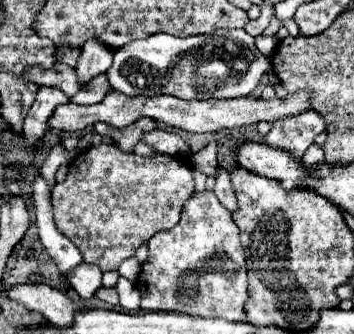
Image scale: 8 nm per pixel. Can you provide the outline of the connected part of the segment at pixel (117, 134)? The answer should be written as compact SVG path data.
M142 117L142 119L138 119L138 121L134 121L132 125L122 127L122 129L112 127L112 125L108 125L108 123L96 123L96 125L94 125L94 131L100 133L100 135L110 135L110 137L118 143L120 149L132 149L132 147L140 141L142 133L152 131L152 129L156 129L156 127L158 127L158 123L156 123L154 119Z

